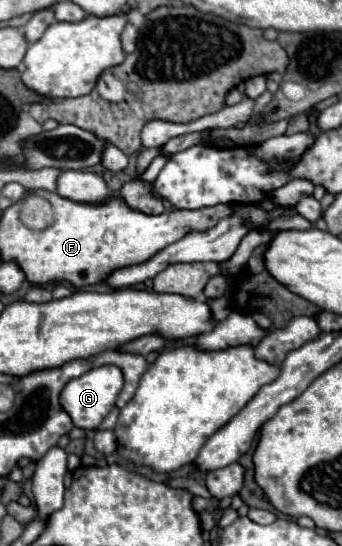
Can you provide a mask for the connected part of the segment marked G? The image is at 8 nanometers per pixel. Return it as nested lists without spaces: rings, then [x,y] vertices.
[[[103,365],[95,367],[87,373],[83,373],[77,379],[71,379],[65,389],[61,391],[61,407],[71,417],[73,425],[85,431],[95,431],[101,421],[107,417],[107,413],[115,407],[115,399],[123,387],[123,375],[121,369],[115,365]]]

